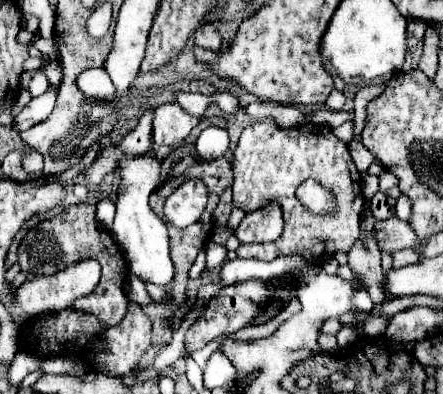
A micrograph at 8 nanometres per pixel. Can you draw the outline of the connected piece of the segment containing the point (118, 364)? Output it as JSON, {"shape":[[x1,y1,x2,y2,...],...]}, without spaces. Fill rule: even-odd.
{"shape":[[130,302,130,310,126,318,118,326,104,330,102,338,98,338,98,346,94,344,94,348,88,348,88,360,90,364,94,364,98,372,104,372,108,376,116,376,116,378,130,376,130,370,134,368,134,364,150,346,150,336,152,336,150,332,152,332,150,318,144,314,144,310,136,302]]}

